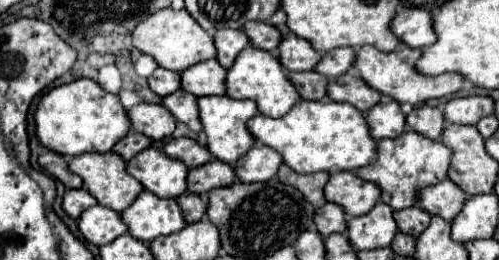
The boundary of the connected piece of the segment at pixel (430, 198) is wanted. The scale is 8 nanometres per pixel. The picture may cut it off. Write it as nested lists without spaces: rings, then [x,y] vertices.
[[[445,178],[435,186],[421,188],[417,192],[417,202],[427,214],[441,216],[451,222],[451,218],[455,218],[455,214],[459,214],[459,210],[463,208],[465,194],[459,192],[459,186],[451,184],[451,180]]]

